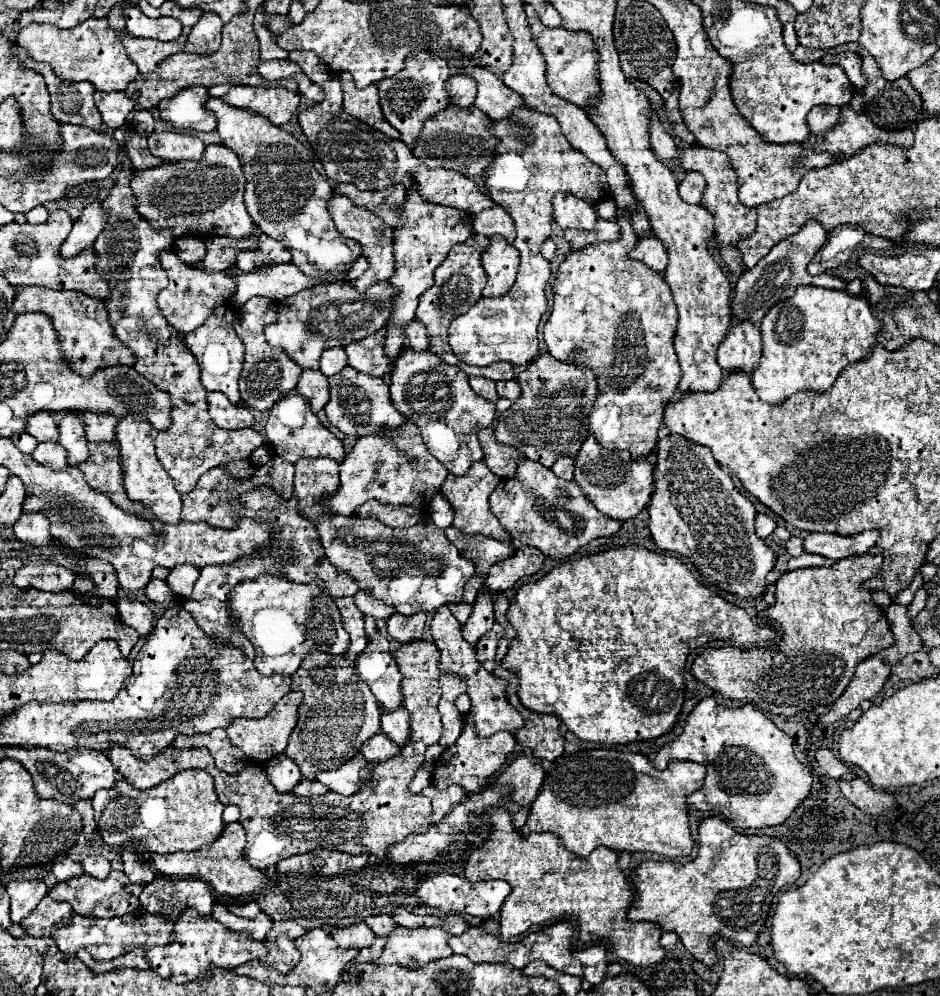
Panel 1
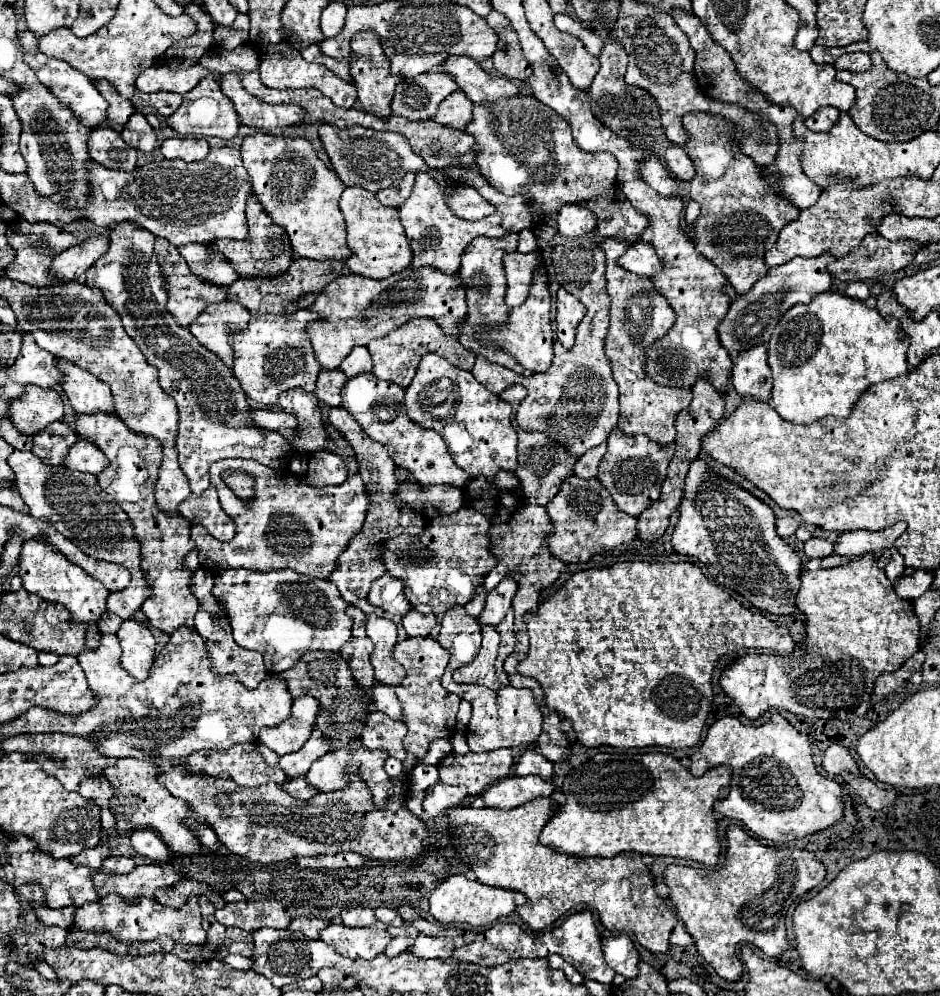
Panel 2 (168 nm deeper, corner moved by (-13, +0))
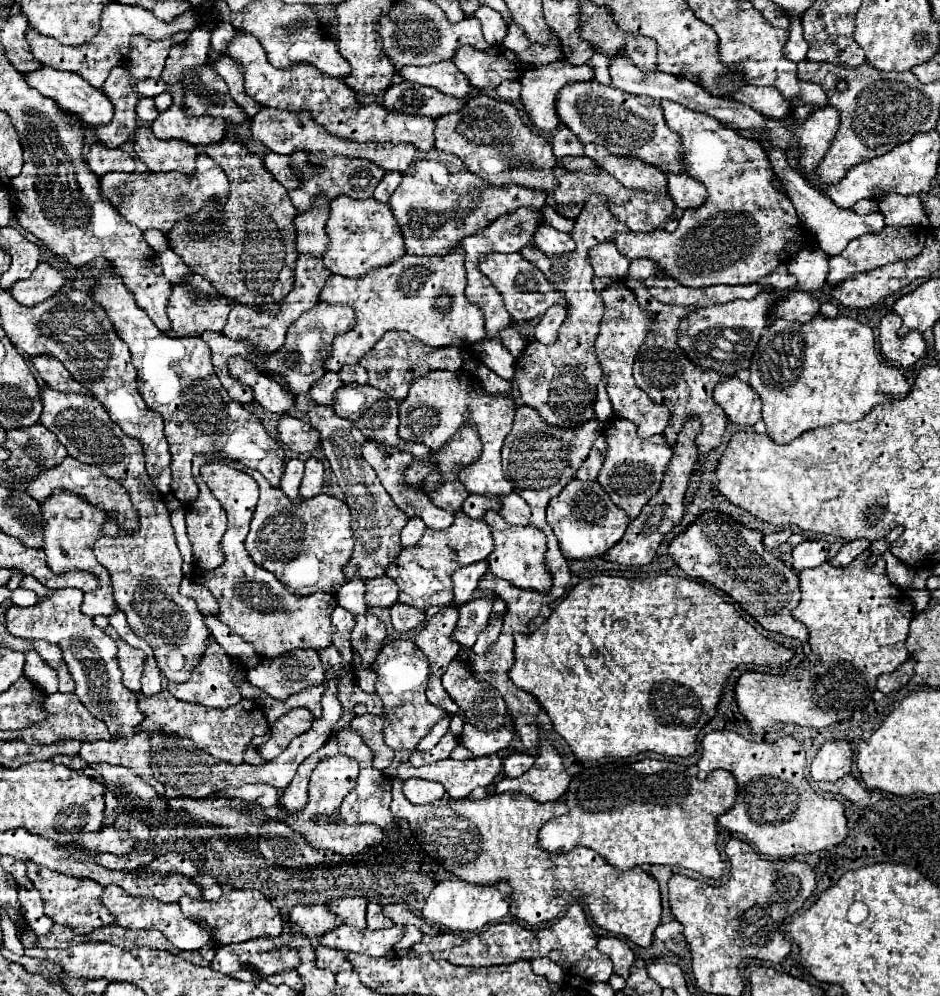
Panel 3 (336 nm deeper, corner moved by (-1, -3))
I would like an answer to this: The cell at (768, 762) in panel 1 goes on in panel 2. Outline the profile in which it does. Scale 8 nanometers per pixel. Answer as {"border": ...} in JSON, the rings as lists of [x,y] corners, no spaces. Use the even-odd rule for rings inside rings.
{"border":[[[773,713],[761,727],[743,725],[737,717],[717,719],[709,727],[701,749],[691,755],[689,771],[699,777],[717,765],[733,767],[733,781],[729,797],[715,803],[713,809],[723,817],[741,821],[761,839],[781,845],[843,821],[845,805],[841,785],[829,781],[815,769],[809,739],[779,713]]]}

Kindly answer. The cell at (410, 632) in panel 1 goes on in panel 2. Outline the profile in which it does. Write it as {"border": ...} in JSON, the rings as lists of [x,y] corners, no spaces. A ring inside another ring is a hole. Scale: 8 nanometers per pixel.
{"border":[[[409,609],[407,615],[403,617],[403,629],[407,631],[409,637],[427,637],[435,623],[437,621],[433,615],[421,615],[415,609]]]}

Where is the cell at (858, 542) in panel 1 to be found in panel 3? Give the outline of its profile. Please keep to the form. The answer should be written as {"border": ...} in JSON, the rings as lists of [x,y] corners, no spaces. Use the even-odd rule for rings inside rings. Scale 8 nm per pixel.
{"border":[[[895,528],[895,530],[891,530],[883,540],[875,540],[875,542],[871,542],[871,546],[869,546],[869,552],[871,554],[875,554],[875,556],[879,556],[879,554],[883,554],[899,536],[901,536],[901,530],[903,528]]]}

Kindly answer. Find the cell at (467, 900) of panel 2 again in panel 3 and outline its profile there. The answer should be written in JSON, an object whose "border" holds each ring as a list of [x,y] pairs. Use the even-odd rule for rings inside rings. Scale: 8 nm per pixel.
{"border":[[[447,878],[431,890],[429,898],[423,906],[423,920],[437,924],[445,930],[453,932],[479,932],[489,922],[499,920],[509,912],[511,902],[511,886],[509,884],[493,884],[493,886],[471,886],[459,878]]]}

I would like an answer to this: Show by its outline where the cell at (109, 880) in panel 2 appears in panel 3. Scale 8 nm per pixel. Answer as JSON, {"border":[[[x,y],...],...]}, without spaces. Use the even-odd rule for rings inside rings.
{"border":[[[171,852],[171,854],[165,854],[165,856],[155,858],[147,868],[151,872],[157,872],[159,870],[161,874],[175,872],[175,874],[183,874],[187,878],[195,878],[197,876],[197,868],[191,864],[189,856],[187,854],[177,854],[177,852]]]}

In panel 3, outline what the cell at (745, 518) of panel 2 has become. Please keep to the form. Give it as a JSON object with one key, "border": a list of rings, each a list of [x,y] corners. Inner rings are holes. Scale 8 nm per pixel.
{"border":[[[705,510],[685,532],[675,534],[669,542],[669,556],[689,576],[701,578],[729,594],[765,630],[781,632],[801,642],[807,640],[807,628],[791,616],[791,610],[801,598],[799,578],[783,560],[765,550],[759,530],[749,530],[745,524],[717,510]]]}

